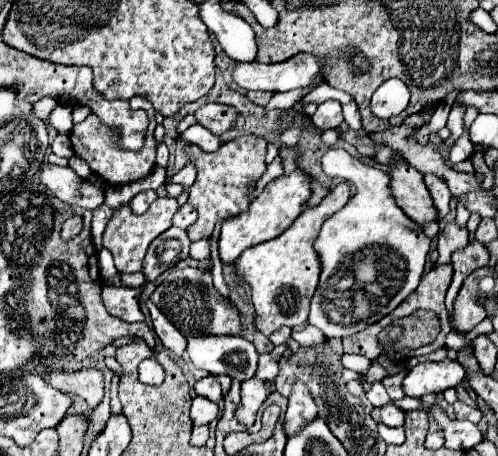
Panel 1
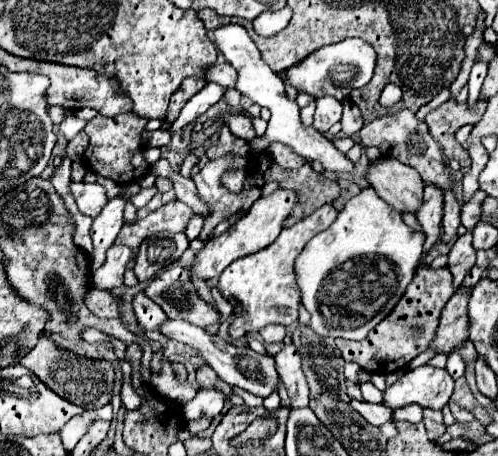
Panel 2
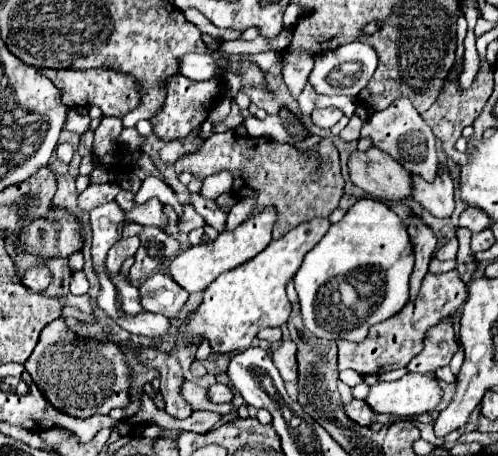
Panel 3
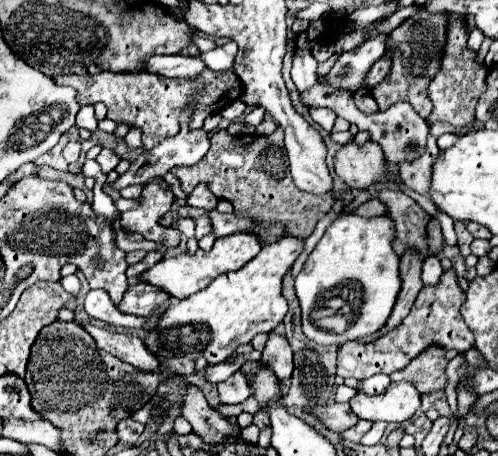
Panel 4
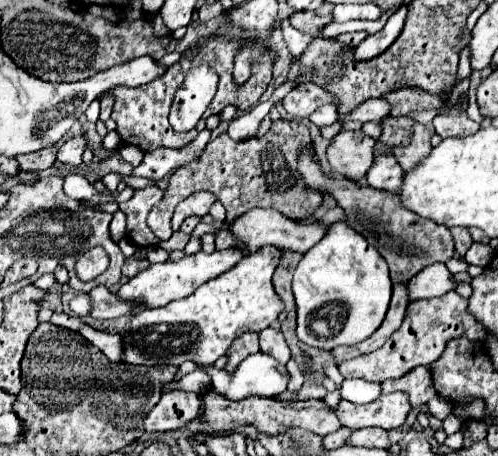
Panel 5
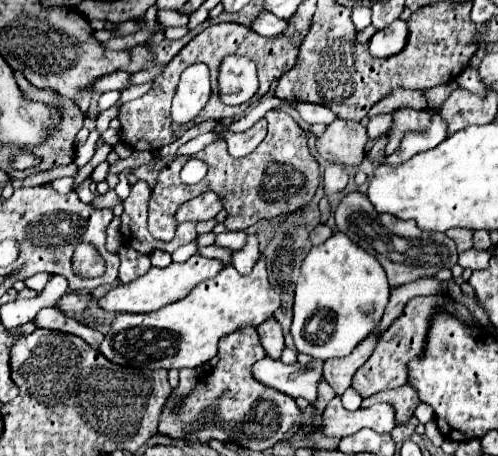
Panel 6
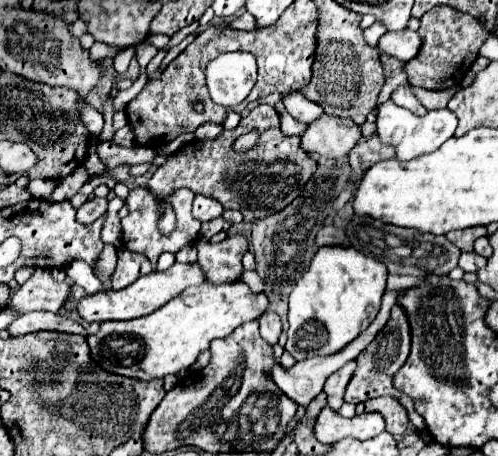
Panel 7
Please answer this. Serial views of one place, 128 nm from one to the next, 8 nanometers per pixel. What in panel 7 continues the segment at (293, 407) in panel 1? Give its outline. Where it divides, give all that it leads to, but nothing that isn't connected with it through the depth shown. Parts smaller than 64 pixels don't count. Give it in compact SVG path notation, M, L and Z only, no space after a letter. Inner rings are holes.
M264 312L264 314L258 318L258 322L260 322L260 334L262 334L262 338L264 338L270 346L274 346L274 344L278 342L280 332L282 332L280 316L278 316L276 312Z

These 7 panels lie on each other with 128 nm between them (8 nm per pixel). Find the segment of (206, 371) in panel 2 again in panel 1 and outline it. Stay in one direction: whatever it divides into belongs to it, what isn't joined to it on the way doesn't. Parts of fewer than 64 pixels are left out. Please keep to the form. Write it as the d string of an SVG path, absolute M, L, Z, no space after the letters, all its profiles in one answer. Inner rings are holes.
M206 376L206 378L198 380L198 382L194 384L194 390L196 390L196 394L200 394L200 396L208 396L208 398L214 400L214 402L220 402L220 400L222 400L220 382L218 382L216 376Z

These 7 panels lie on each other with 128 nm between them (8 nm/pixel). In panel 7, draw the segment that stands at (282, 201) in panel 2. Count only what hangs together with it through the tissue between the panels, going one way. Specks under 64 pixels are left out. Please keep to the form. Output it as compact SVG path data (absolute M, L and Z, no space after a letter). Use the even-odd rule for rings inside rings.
M172 264L168 270L164 272L150 272L142 278L138 278L134 284L130 284L124 290L106 290L94 296L84 296L78 306L76 312L80 314L82 320L86 322L106 322L106 320L132 320L132 318L140 318L140 316L148 316L154 310L158 310L160 306L164 306L168 300L172 300L174 296L178 296L180 292L184 292L190 286L198 286L202 284L206 278L200 270L198 264Z

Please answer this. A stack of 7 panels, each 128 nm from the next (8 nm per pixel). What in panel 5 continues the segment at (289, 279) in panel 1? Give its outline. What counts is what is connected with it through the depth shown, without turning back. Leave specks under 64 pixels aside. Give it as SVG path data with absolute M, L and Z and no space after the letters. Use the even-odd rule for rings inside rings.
M274 246L258 248L228 272L202 284L188 298L156 310L138 310L120 332L124 346L122 360L126 364L144 366L180 366L186 360L192 360L198 366L214 364L226 354L236 336L268 328L284 310L284 302L272 286L272 274L280 256L280 250Z

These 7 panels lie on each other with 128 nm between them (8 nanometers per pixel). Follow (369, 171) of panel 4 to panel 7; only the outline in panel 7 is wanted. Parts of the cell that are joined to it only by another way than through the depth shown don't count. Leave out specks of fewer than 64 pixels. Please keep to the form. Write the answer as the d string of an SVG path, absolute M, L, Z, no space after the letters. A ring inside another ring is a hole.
M324 114L300 134L300 148L308 154L316 152L328 158L342 158L356 146L360 136L360 128L352 120Z

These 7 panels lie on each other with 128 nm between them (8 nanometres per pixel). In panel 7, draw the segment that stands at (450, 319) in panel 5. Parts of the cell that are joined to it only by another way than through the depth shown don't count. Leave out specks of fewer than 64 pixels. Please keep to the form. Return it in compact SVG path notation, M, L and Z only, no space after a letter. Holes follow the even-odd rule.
M394 306L390 310L390 318L386 322L386 326L378 332L378 336L372 340L372 344L366 346L366 350L356 358L356 370L352 374L352 380L348 382L348 388L344 392L344 400L352 402L352 404L360 404L366 402L370 398L378 398L378 396L392 396L396 400L402 402L404 410L408 412L408 420L414 424L416 430L424 430L424 420L420 414L416 414L414 410L414 401L408 396L402 396L400 390L396 390L392 386L392 378L394 374L404 366L406 358L410 352L410 326L408 326L408 318L404 316L404 310L400 306Z

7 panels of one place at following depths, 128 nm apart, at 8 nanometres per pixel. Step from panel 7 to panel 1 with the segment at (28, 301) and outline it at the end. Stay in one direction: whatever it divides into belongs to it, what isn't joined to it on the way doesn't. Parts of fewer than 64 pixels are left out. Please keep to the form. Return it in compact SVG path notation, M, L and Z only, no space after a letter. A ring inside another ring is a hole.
M184 268L178 272L170 272L152 292L150 300L180 328L182 334L188 332L212 332L216 336L224 334L234 334L238 336L240 332L240 314L238 310L230 304L230 300L224 300L214 284L212 284L212 274L208 270L198 270L198 268Z

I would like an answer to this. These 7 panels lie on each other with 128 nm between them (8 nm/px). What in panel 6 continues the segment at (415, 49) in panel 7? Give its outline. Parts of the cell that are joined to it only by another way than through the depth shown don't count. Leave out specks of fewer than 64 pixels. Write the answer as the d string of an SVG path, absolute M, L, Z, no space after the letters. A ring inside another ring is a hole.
M394 20L388 28L378 30L372 36L368 48L372 56L388 58L388 56L402 52L406 42L408 42L408 24L404 20Z

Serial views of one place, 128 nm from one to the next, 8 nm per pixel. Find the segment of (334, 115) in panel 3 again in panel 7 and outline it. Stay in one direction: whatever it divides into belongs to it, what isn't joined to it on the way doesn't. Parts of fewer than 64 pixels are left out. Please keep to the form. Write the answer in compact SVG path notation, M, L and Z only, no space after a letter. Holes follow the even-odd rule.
M294 92L294 94L290 94L290 96L284 96L282 102L284 102L286 110L288 110L298 122L306 122L306 124L312 122L312 120L316 120L316 116L320 116L320 114L324 112L316 102L304 98L300 92Z

